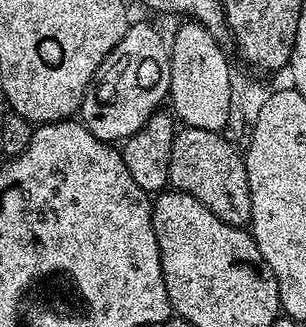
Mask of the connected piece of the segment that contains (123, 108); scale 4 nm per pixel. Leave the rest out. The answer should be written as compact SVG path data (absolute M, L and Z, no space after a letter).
M140 21L137 23L129 24L126 35L123 39L119 41L110 51L110 55L106 55L106 59L98 67L98 71L93 75L92 82L88 85L88 89L84 93L84 98L80 104L78 110L79 120L88 128L90 135L94 135L98 139L109 143L124 143L127 141L128 137L134 135L136 131L143 127L148 119L156 113L157 110L161 108L168 101L168 88L170 87L170 45L158 30L152 25L147 25L146 22Z

